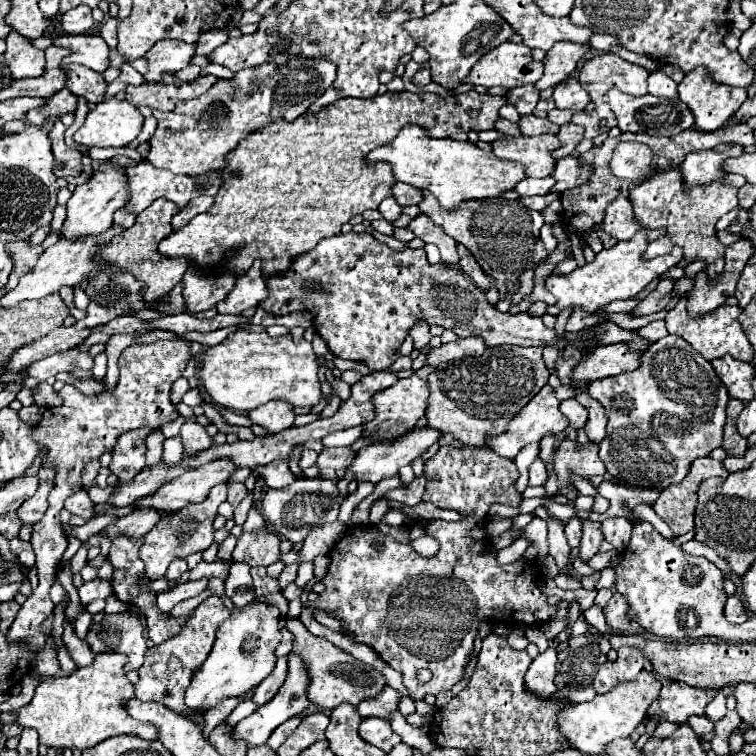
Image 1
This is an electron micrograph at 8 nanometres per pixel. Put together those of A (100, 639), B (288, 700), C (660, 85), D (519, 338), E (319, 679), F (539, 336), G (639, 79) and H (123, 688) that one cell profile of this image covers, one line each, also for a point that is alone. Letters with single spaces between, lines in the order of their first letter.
A
B
C
D F
E
G
H

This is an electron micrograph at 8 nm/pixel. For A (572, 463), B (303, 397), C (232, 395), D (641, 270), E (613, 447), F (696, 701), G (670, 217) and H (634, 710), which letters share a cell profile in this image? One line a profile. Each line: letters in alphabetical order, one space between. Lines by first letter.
A
B C
D
E
F
G
H

